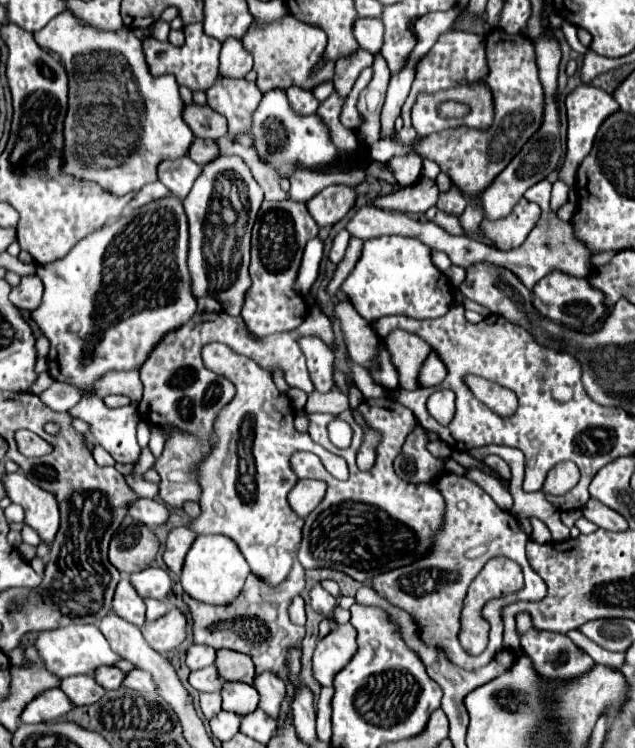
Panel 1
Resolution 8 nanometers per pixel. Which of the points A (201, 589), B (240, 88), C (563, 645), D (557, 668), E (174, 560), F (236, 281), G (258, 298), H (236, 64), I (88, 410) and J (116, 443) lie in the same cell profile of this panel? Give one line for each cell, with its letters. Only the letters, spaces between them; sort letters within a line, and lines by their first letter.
A
B
C D
E
F
G
H
I J

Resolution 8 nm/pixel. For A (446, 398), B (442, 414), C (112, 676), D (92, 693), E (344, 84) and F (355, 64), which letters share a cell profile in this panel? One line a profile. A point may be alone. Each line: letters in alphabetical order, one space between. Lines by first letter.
A B
C
D
E F

